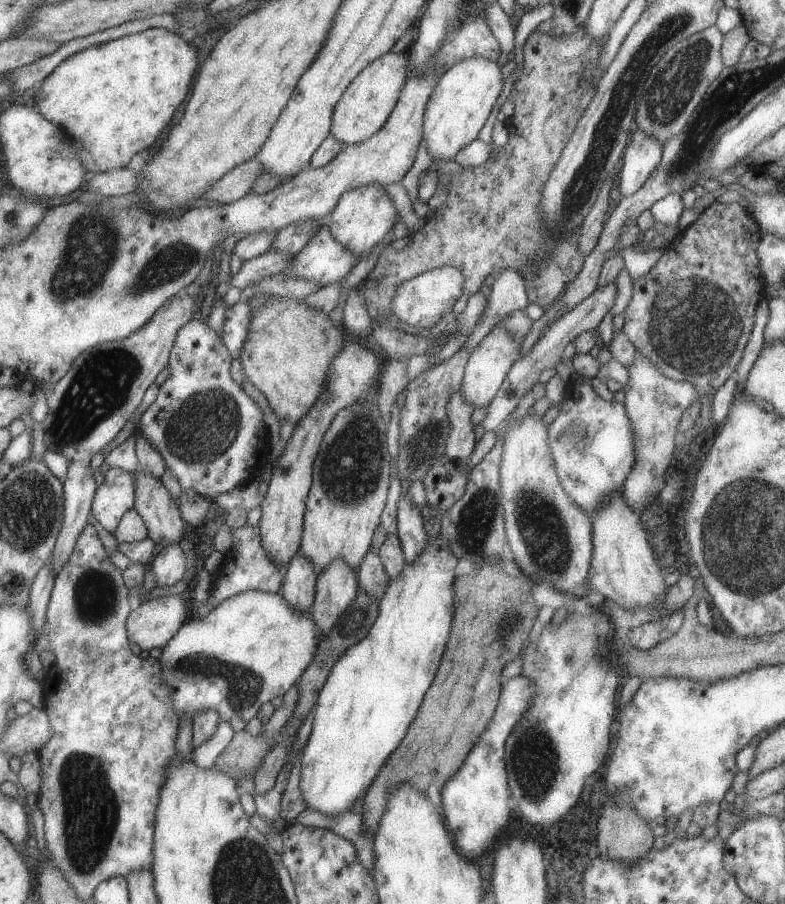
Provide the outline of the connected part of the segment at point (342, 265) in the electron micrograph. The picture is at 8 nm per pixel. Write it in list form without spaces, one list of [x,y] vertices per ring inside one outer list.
[[[325,225],[294,254],[293,260],[287,264],[287,270],[283,273],[291,278],[311,280],[322,287],[341,281],[358,260],[359,258],[353,256],[353,252],[333,240],[329,228]]]

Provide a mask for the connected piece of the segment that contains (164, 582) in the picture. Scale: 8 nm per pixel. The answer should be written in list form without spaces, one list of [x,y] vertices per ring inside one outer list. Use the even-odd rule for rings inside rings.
[[[167,544],[153,558],[151,572],[158,586],[171,586],[183,578],[187,566],[185,566],[185,554],[179,544]]]

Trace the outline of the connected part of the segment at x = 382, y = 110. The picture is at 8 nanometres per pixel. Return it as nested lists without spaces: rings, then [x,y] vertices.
[[[390,52],[372,60],[345,88],[335,104],[332,114],[330,134],[345,147],[363,142],[375,134],[393,110],[400,90],[409,74],[410,65],[406,52]]]

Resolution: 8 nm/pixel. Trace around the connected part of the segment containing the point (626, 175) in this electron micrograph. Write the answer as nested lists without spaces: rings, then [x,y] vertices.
[[[638,129],[631,132],[622,152],[623,163],[618,173],[618,191],[622,196],[633,194],[641,188],[641,184],[659,164],[661,154],[661,144],[655,138]]]

